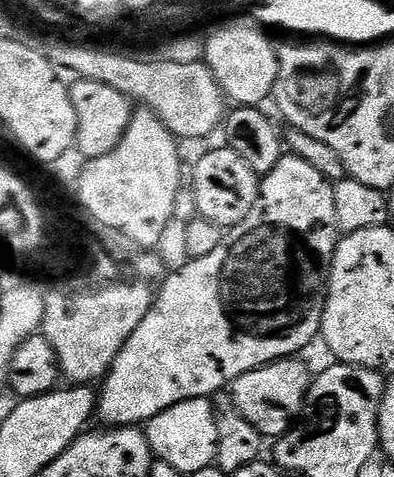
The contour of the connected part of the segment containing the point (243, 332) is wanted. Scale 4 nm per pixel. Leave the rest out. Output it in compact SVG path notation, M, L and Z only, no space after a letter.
M287 153L279 160L279 164L270 171L268 175L262 176L259 184L259 199L253 205L249 217L241 221L236 227L230 228L224 234L221 245L209 253L209 257L192 259L172 270L170 274L162 280L163 288L157 291L154 296L149 313L145 313L145 321L133 329L133 337L125 341L121 353L113 361L111 370L107 372L102 380L101 390L97 395L97 415L104 419L107 427L134 427L136 425L145 425L157 413L177 405L181 401L190 399L205 399L215 395L216 392L222 392L224 388L232 384L235 379L242 374L249 373L250 370L257 370L268 363L275 363L279 359L298 356L303 346L309 344L309 341L317 334L320 334L323 325L323 310L327 300L327 282L331 276L331 262L335 256L335 244L339 242L341 232L337 225L337 209L333 209L333 184L331 180L321 177L309 161L301 157Z

